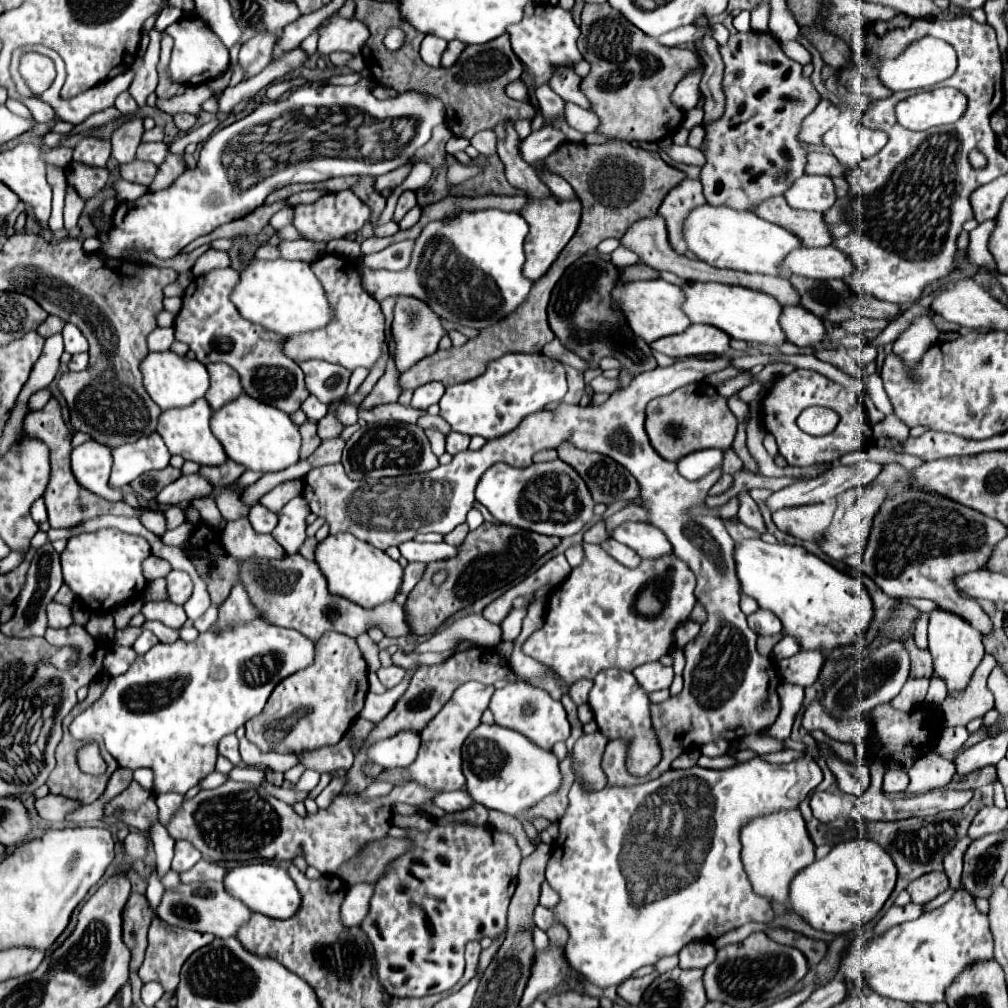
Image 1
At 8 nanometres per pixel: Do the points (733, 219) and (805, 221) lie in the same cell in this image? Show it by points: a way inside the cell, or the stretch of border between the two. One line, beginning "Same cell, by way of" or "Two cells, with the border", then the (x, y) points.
Two cells, with the border (751, 211), (756, 216), (772, 222), (772, 224), (782, 226), (782, 228), (797, 236), (803, 245)

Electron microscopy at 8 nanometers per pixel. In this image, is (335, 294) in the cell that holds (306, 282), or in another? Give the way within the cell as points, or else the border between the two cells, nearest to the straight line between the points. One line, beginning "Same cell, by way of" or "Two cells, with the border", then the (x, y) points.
Two cells, with the border (333, 314), (330, 304), (327, 303), (326, 295), (323, 293), (323, 286), (319, 283), (314, 272), (312, 272), (309, 263)

